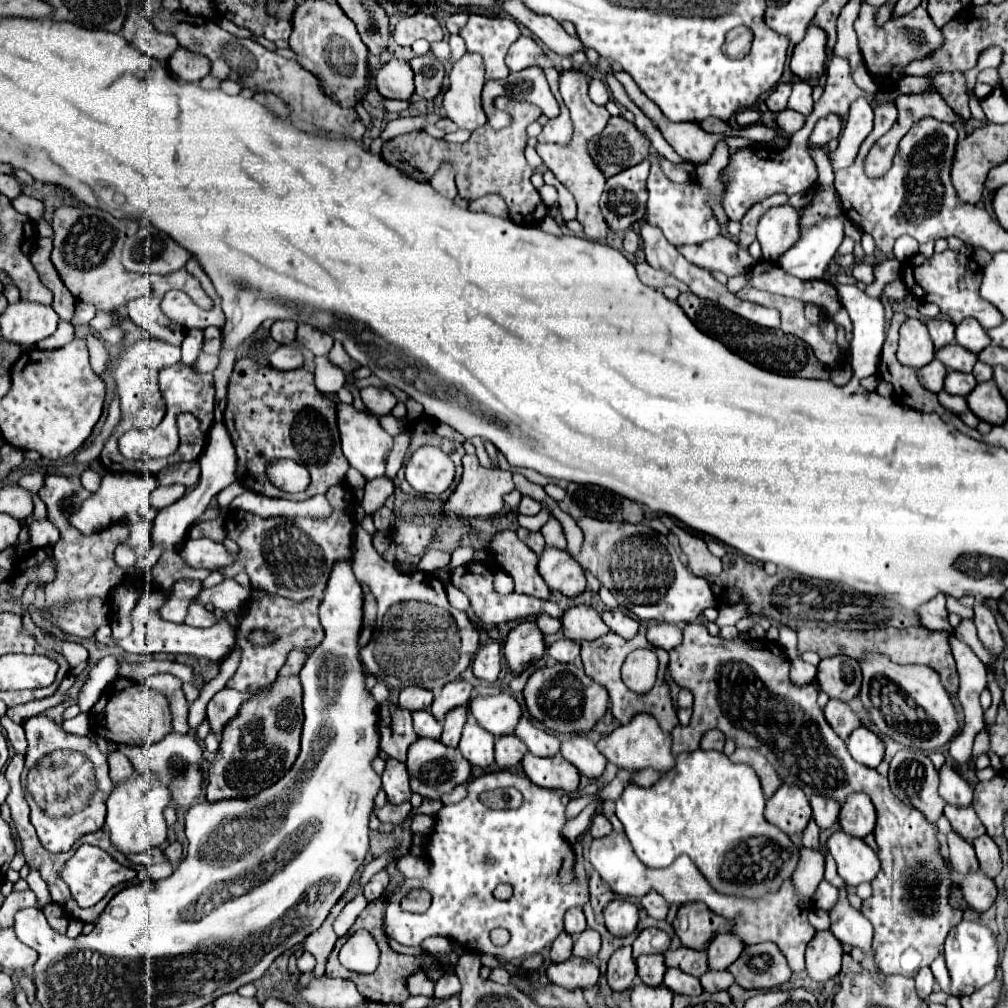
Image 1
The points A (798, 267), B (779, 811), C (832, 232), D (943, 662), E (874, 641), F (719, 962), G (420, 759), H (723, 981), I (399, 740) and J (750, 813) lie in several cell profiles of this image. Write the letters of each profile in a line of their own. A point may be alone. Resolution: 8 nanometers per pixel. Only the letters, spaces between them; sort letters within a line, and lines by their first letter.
A C
B
D E
F
G
H
I
J

